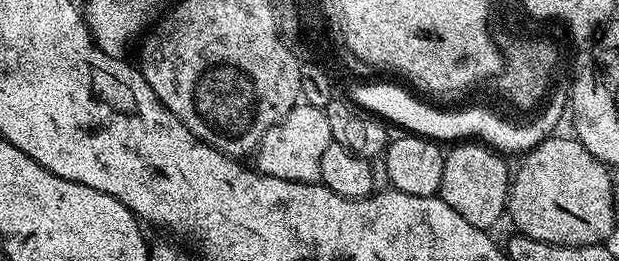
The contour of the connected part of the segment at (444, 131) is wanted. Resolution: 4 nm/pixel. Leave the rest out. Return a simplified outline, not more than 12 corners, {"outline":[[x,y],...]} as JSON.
{"outline":[[358,85],[352,100],[439,143],[473,139],[529,153],[568,113],[565,92],[531,121],[490,109],[437,109],[398,85]]}

